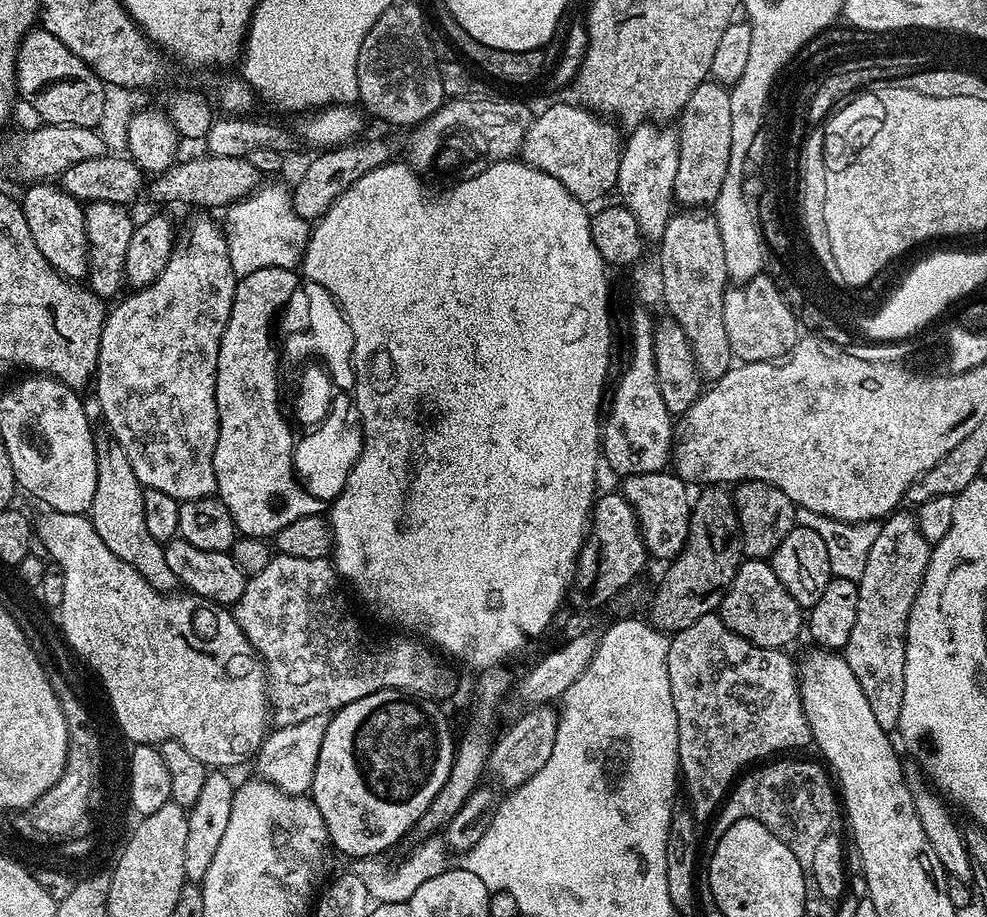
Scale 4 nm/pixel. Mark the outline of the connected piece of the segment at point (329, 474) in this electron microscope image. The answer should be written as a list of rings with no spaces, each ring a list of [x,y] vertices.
[[[344,392],[333,395],[330,410],[325,419],[309,431],[301,441],[293,447],[293,468],[297,479],[307,492],[321,500],[321,503],[331,503],[342,489],[345,488],[346,478],[361,454],[363,444],[363,429],[353,418],[351,397]]]

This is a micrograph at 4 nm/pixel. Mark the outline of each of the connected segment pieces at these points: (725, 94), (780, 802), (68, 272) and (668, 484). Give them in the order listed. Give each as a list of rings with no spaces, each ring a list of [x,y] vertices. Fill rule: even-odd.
[[[705,82],[690,94],[690,102],[678,117],[678,174],[674,178],[674,200],[688,210],[715,205],[730,162],[730,91],[725,85]]]
[[[788,758],[777,759],[780,761],[773,765],[765,763],[745,773],[723,801],[714,820],[720,823],[722,830],[743,819],[761,822],[808,870],[814,862],[817,845],[837,829],[838,814],[842,812],[840,798],[831,775],[822,764],[784,759]]]
[[[32,182],[27,185],[22,199],[26,226],[34,238],[42,258],[58,270],[60,276],[80,282],[88,275],[88,227],[84,221],[85,205],[73,198],[56,182]]]
[[[675,471],[651,472],[650,474],[634,474],[623,477],[622,495],[630,502],[630,506],[636,515],[636,524],[640,528],[640,537],[644,539],[644,546],[649,557],[656,556],[663,562],[671,562],[676,555],[686,546],[686,538],[690,530],[690,514],[692,513],[692,500],[690,499],[689,485]]]

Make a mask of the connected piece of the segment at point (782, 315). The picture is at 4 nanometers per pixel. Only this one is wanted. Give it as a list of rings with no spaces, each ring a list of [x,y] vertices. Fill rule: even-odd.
[[[754,280],[746,288],[729,287],[722,302],[722,322],[726,326],[726,338],[730,342],[733,357],[740,362],[779,362],[796,346],[792,317],[785,311],[768,280]]]

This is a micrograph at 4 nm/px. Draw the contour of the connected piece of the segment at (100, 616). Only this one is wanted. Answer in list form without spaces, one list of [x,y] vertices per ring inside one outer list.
[[[44,510],[40,517],[35,517],[34,536],[39,547],[41,544],[45,548],[43,551],[46,553],[47,559],[58,565],[64,575],[64,593],[58,609],[59,631],[63,635],[71,637],[80,652],[83,652],[84,656],[92,661],[96,668],[99,668],[100,675],[107,680],[108,689],[111,692],[108,706],[111,715],[113,717],[116,715],[116,724],[120,727],[121,734],[126,739],[132,740],[133,745],[159,746],[167,740],[177,740],[182,742],[182,746],[186,746],[186,750],[190,750],[190,754],[194,754],[194,758],[198,758],[198,762],[207,764],[212,770],[233,770],[232,768],[246,763],[248,759],[249,763],[257,755],[261,744],[270,732],[268,674],[264,670],[264,662],[260,659],[260,655],[256,653],[254,646],[238,626],[235,615],[227,607],[211,604],[210,601],[203,600],[201,596],[191,594],[172,596],[176,594],[169,594],[167,591],[150,586],[150,582],[146,582],[146,578],[142,578],[142,574],[138,574],[138,570],[134,570],[134,566],[122,562],[122,558],[118,558],[118,554],[113,554],[106,547],[106,542],[102,542],[102,538],[98,538],[98,530],[94,530],[92,521],[87,515]]]

